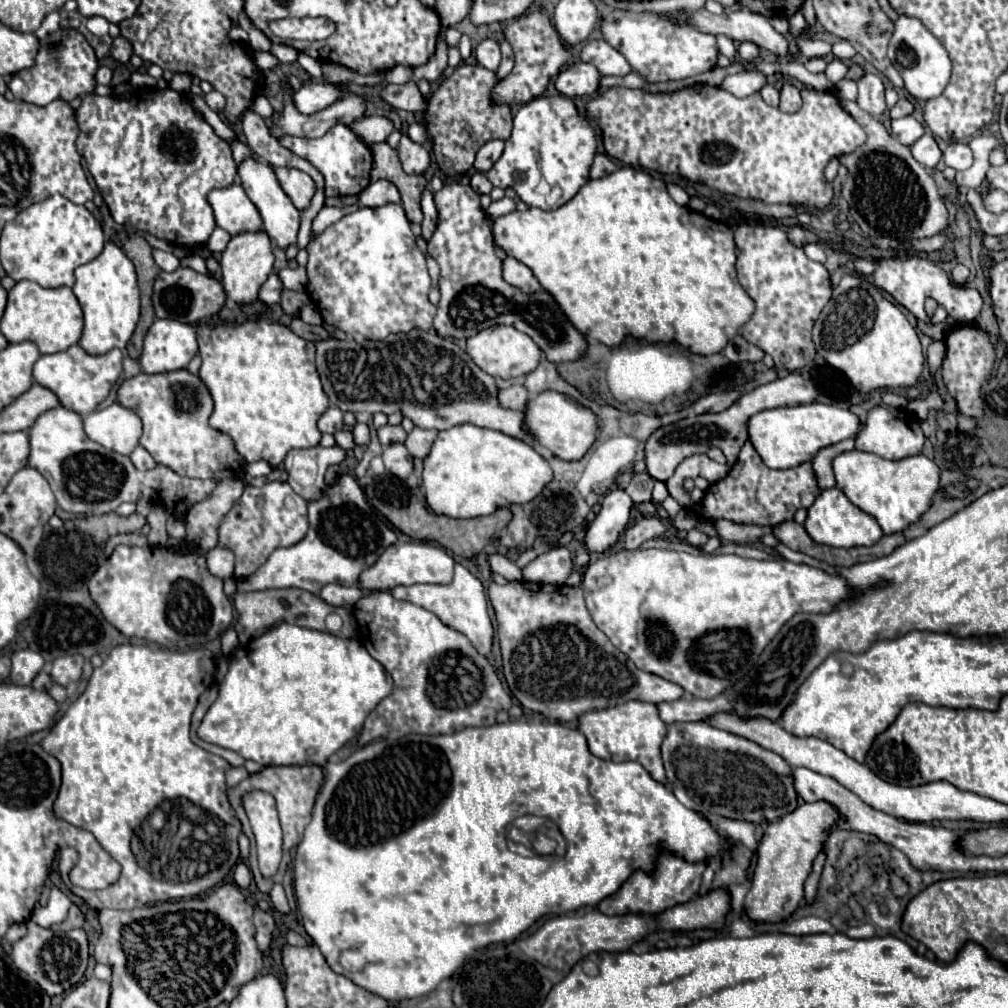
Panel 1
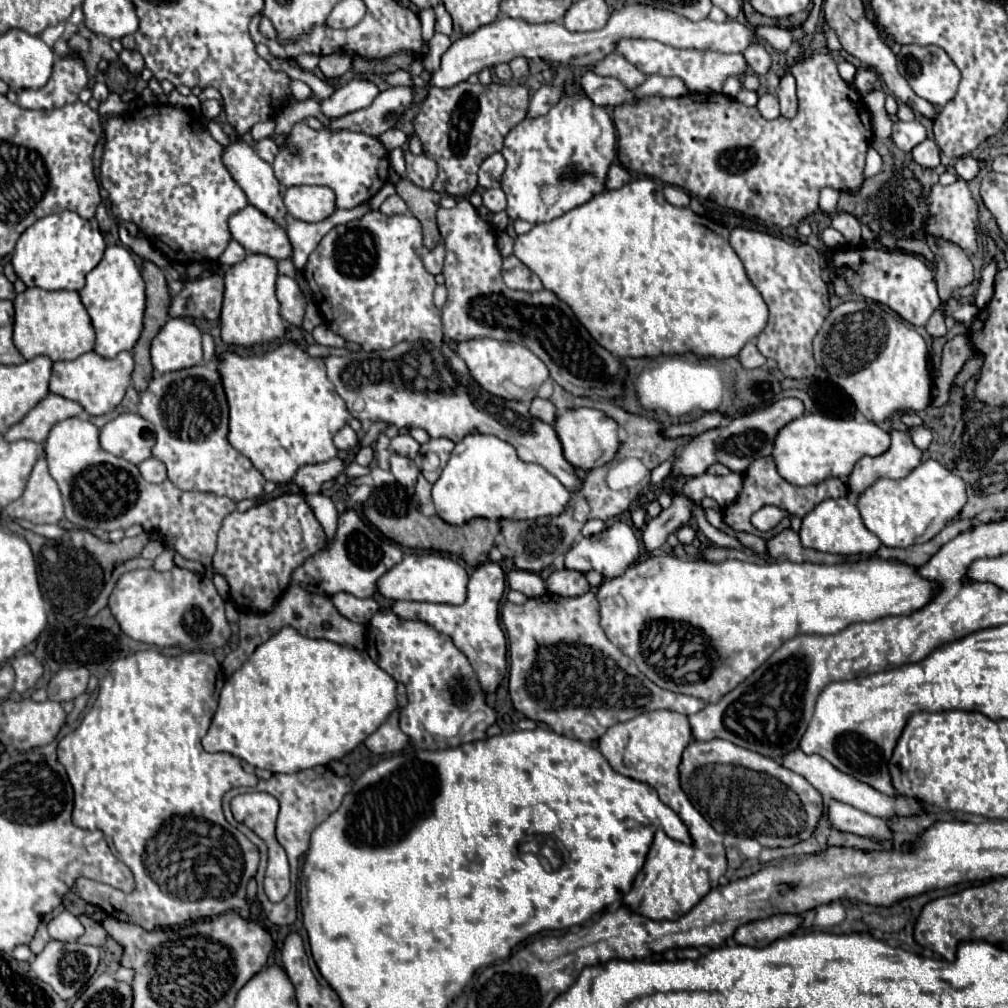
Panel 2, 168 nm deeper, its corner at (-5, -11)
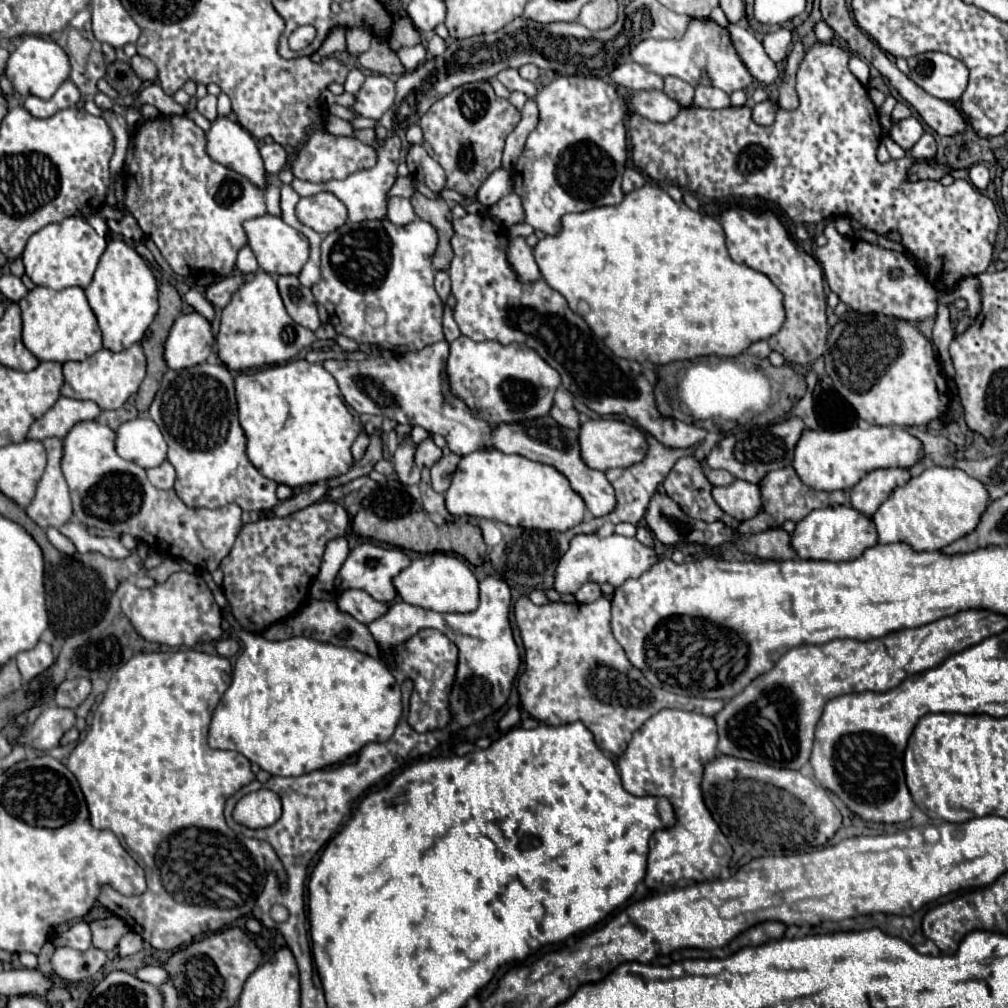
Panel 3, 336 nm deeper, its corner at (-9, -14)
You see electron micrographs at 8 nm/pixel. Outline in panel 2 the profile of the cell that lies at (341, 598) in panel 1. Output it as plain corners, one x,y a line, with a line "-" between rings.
335,593
331,597
331,601
343,617
347,617
355,623
369,623
371,615
375,615
377,609
379,609
375,599
371,599
371,597
369,599
359,599
359,597
349,595
349,593

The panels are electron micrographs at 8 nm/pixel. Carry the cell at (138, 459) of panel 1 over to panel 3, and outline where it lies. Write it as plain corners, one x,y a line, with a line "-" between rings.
165,460
161,466
149,468
149,470
147,470
147,476
149,476
149,482
151,482
155,488
169,490
169,488
173,488
173,482
175,482
175,468
171,466
171,462

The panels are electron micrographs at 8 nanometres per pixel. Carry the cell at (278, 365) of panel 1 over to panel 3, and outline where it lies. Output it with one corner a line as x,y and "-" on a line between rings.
291,360
257,372
241,372
235,378
235,390
239,404
239,422
247,436
247,456
263,476
277,484
299,488
303,484
317,484
349,472
353,466
351,444
363,432
363,424
359,420
359,414
351,412
345,406
335,378
321,364

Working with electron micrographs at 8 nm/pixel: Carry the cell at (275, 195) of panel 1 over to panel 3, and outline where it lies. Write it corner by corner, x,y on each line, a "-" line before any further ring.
217,116
205,132
205,140
205,150
215,162
247,176
255,186
265,188
265,166
259,146
241,124
227,116

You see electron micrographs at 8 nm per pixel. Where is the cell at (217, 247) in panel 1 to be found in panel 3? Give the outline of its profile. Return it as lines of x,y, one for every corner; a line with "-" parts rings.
243,246
243,248
239,250
237,268
239,268
243,274
251,274
251,272
257,272
257,270
259,270
257,258
255,258
255,254
253,254
253,250
251,250
249,246

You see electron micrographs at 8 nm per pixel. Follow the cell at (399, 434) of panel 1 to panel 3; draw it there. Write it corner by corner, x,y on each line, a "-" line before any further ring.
427,438
427,440
423,440
423,442
417,446
415,464
417,464
419,468
431,468
441,456
443,456
441,448
437,448
431,438

